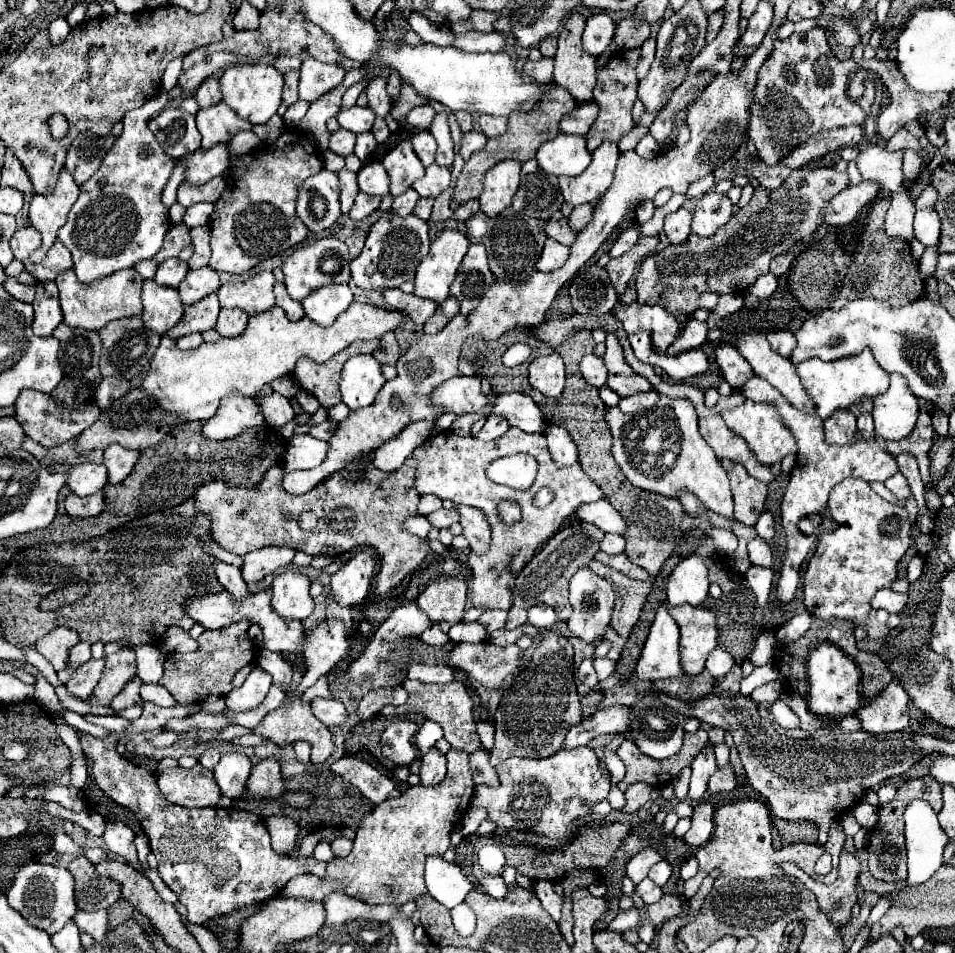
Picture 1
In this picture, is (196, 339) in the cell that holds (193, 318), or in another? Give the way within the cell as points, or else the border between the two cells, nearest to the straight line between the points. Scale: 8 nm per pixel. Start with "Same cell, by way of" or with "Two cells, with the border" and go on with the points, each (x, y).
Two cells, with the border (176, 340), (178, 340), (180, 337), (183, 337), (184, 335), (189, 335), (190, 333), (201, 332)

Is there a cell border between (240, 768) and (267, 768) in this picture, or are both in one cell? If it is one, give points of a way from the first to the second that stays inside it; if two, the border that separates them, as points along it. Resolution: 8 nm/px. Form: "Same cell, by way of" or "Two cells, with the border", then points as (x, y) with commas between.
Two cells, with the border (246, 793), (247, 782), (250, 778), (253, 765)

